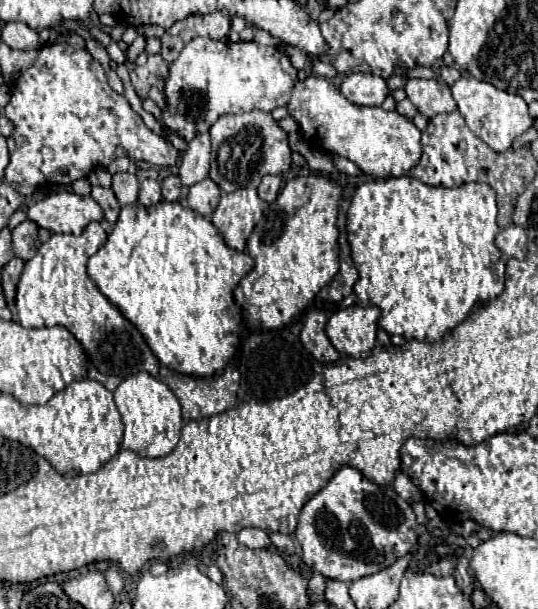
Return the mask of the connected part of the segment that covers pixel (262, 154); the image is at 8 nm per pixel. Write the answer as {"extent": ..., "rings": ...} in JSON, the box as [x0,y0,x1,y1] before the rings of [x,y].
{"extent":[210,112,290,192],"rings":[[[244,112],[224,114],[210,128],[212,136],[212,158],[210,158],[210,180],[216,182],[224,192],[234,192],[246,186],[258,186],[266,174],[282,174],[290,166],[290,148],[286,132],[266,112]]]}

